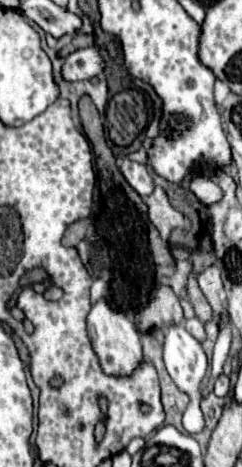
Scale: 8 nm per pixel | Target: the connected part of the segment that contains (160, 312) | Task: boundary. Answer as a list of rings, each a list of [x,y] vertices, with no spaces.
[[[158,285],[150,303],[136,313],[136,327],[138,331],[146,333],[152,327],[168,327],[174,321],[182,321],[180,301],[168,285]]]

